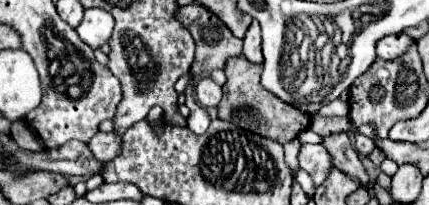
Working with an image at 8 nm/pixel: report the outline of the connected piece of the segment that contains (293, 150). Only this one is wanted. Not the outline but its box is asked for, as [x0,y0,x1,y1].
[283,138,300,179]

